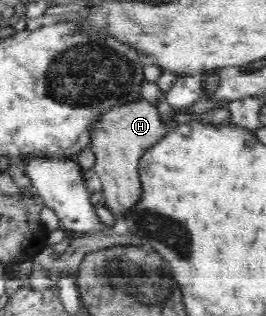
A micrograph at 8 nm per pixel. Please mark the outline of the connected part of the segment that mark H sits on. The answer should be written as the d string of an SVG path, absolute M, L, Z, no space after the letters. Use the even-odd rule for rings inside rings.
M142 99L129 105L116 106L106 113L100 125L92 127L92 143L88 146L94 153L93 170L98 174L103 185L103 203L110 208L110 213L118 219L128 217L134 207L140 203L142 186L139 163L141 158L154 144L168 135L167 126L161 122L160 113L154 104Z

